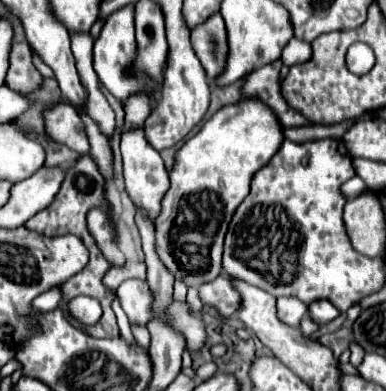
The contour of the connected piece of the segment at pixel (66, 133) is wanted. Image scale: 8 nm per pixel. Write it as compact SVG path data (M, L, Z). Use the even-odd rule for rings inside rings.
M54 103L52 109L44 111L44 119L46 119L46 131L54 141L68 145L80 155L90 153L86 129L82 125L80 115L74 111L74 107L64 103Z

